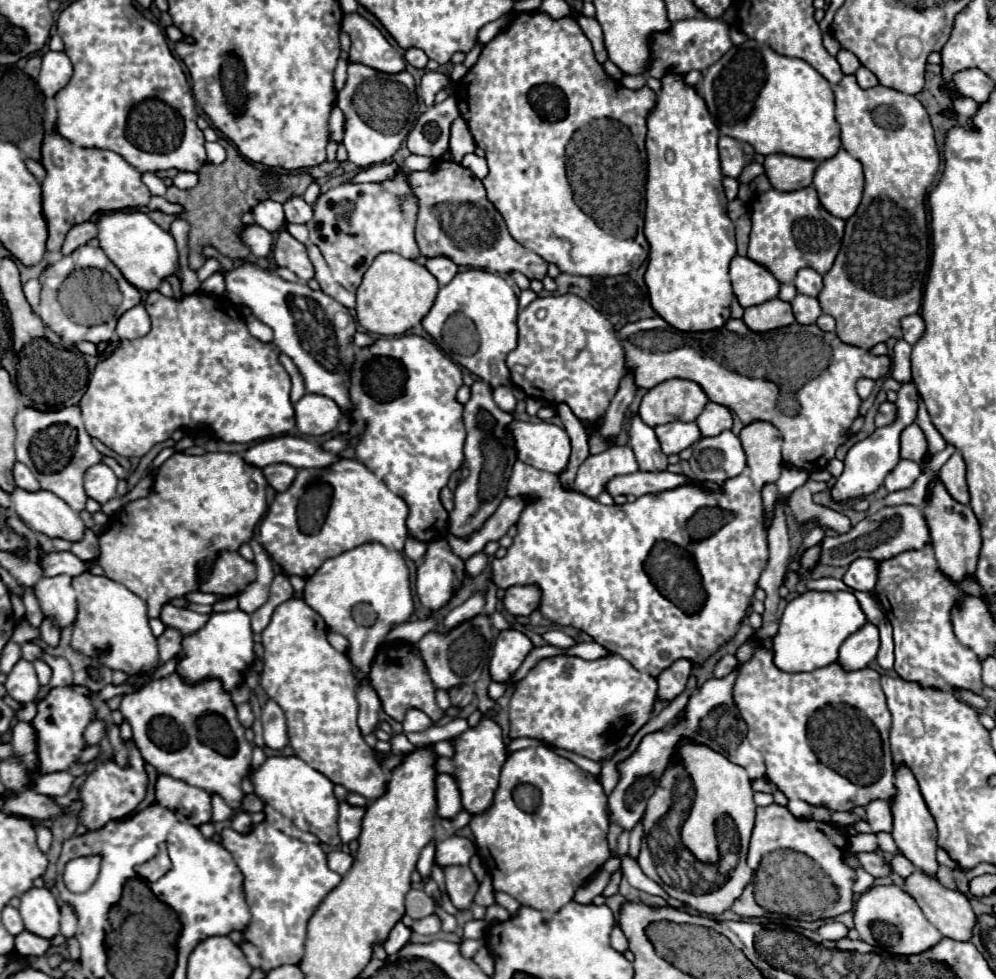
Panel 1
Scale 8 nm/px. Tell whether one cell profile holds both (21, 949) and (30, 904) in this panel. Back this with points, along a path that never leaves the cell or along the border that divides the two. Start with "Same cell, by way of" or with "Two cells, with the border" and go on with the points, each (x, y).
Two cells, with the border (25, 930), (30, 931), (30, 933), (34, 933), (34, 935), (39, 935), (40, 937), (45, 937), (46, 939), (50, 940)

